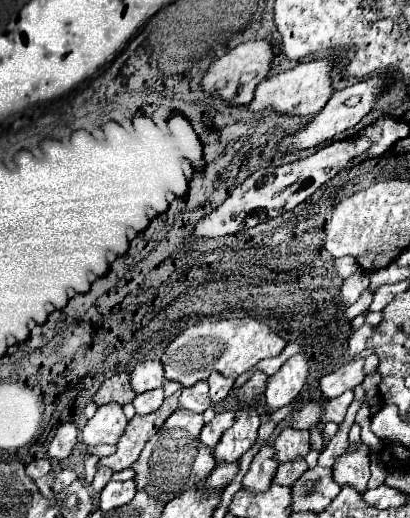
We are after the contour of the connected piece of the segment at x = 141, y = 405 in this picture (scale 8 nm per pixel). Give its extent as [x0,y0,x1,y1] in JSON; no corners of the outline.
[132,389,164,415]

